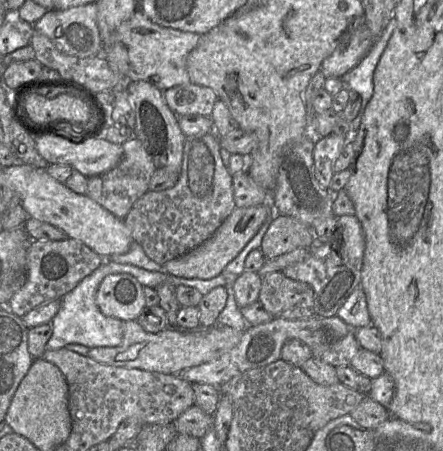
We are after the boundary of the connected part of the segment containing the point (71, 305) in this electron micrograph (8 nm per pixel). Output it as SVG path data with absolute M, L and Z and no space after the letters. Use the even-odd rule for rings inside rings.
M104 259L103 263L90 275L81 280L78 285L61 299L61 307L51 324L52 335L46 344L46 349L54 350L65 347L67 344L82 344L86 347L116 347L123 341L123 321L105 316L96 303L96 294L102 280L111 274L126 273L135 277L143 286L155 288L161 284L173 286L186 285L199 290L203 295L218 286L226 286L227 281L223 273L211 279L183 278L168 272L148 271L130 264L120 264Z

